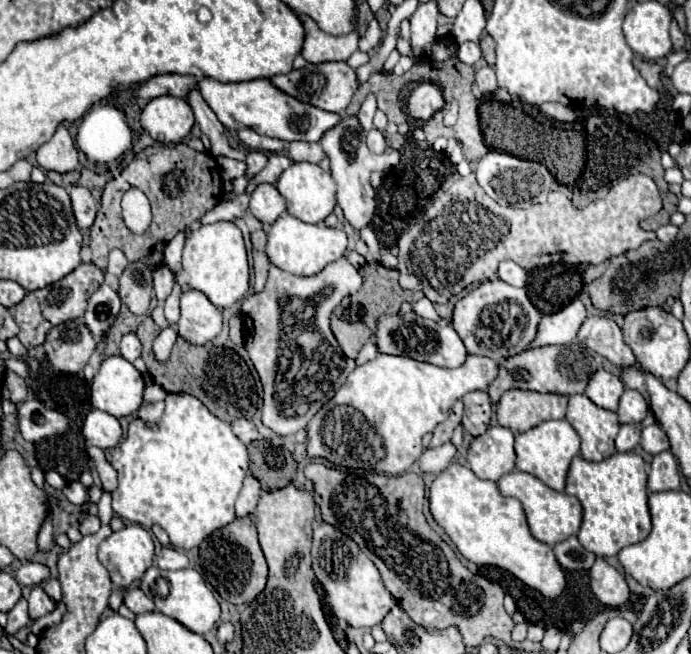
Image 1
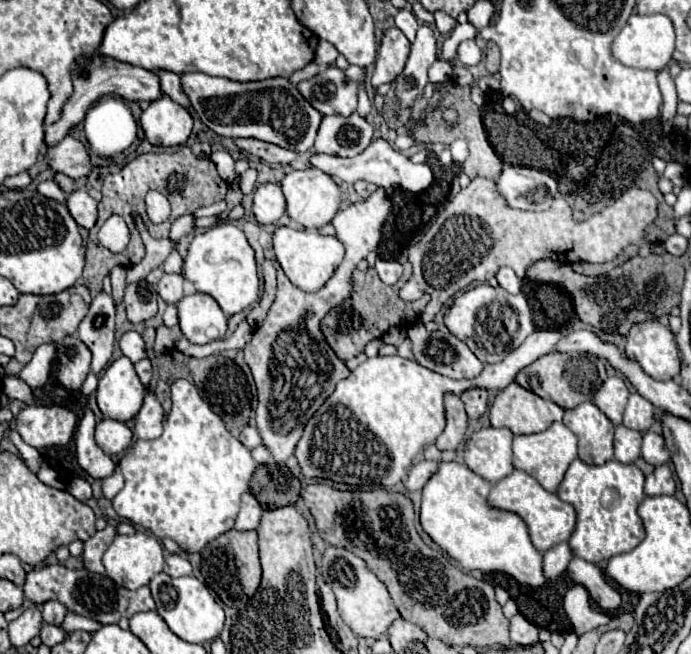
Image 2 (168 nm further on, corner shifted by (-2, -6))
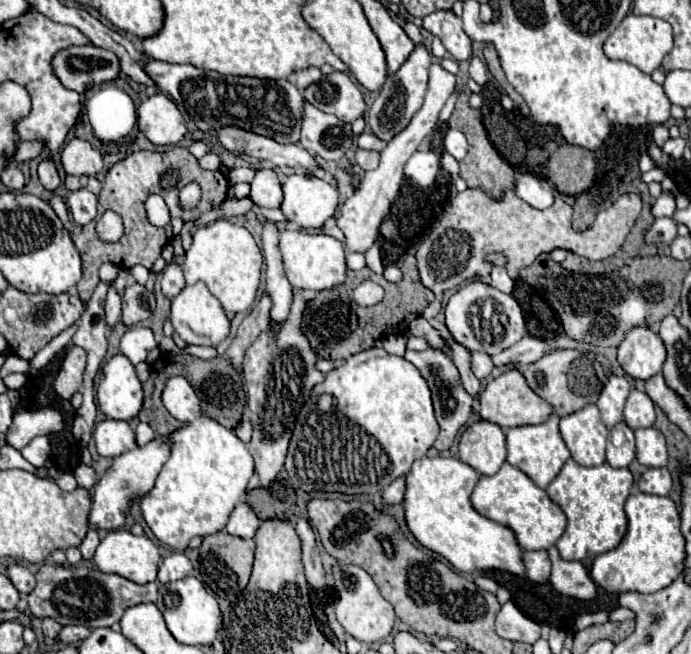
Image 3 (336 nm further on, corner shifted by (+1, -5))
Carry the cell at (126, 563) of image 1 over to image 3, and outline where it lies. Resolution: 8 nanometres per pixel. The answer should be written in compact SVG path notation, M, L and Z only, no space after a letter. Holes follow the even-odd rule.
M126 529L110 531L100 541L94 555L94 563L102 573L116 573L134 583L156 581L158 561L158 545L148 537L136 537Z

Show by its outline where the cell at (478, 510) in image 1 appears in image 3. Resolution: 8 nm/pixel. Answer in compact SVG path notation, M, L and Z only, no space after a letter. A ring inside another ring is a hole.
M422 457L412 463L404 477L404 519L420 545L448 559L458 571L500 569L518 577L524 575L522 549L514 533L508 527L482 517L470 505L472 489L480 479L478 471L454 457Z

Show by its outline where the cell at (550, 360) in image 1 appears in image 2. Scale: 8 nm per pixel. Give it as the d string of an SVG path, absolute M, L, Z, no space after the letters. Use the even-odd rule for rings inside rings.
M551 352L551 354L545 354L539 360L535 360L531 366L523 368L517 374L515 382L519 386L523 386L525 390L535 392L543 400L551 400L551 402L559 404L565 410L567 408L575 408L581 402L593 400L593 394L601 386L601 378L597 374L597 366L583 352L579 352L579 354L567 354L567 352Z

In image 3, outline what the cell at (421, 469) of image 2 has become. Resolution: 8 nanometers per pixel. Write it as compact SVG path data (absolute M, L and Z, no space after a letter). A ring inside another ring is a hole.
M398 477L382 491L382 503L384 505L398 505L404 497L404 477Z

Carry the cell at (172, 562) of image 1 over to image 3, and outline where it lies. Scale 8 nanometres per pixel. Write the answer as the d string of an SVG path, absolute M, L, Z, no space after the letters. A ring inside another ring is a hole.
M170 553L168 557L164 557L164 561L158 567L158 581L160 583L168 583L168 581L178 581L186 575L192 573L192 563L184 553Z

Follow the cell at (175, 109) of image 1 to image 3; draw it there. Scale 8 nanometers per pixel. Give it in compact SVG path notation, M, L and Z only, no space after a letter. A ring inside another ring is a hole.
M156 93L138 107L138 129L154 145L176 145L186 135L186 121L168 95Z

